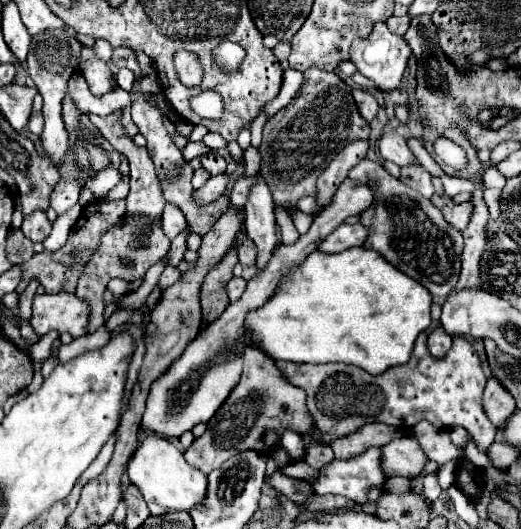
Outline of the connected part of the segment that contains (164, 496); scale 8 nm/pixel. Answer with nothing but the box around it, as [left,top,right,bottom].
[129,435,207,511]

